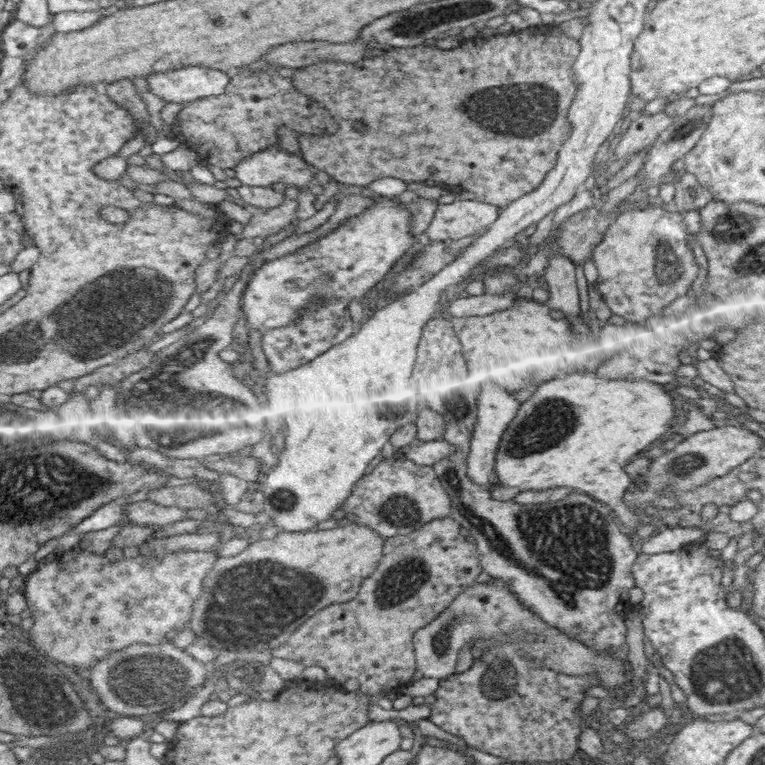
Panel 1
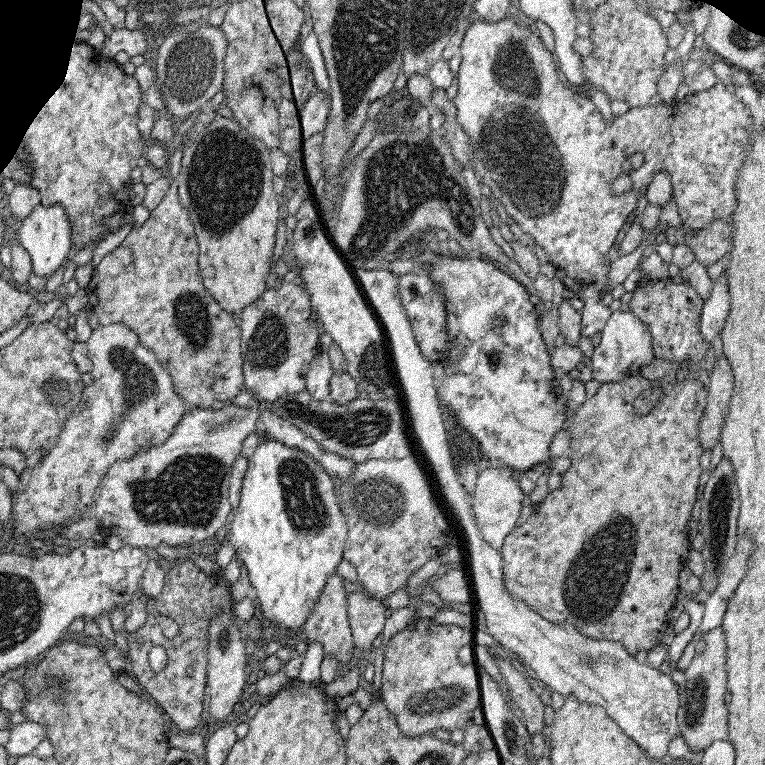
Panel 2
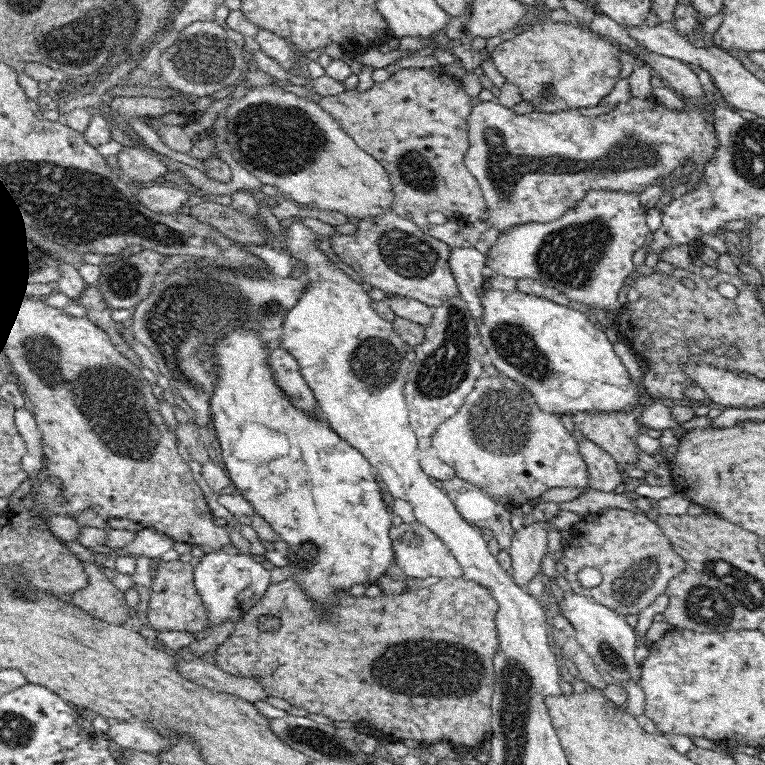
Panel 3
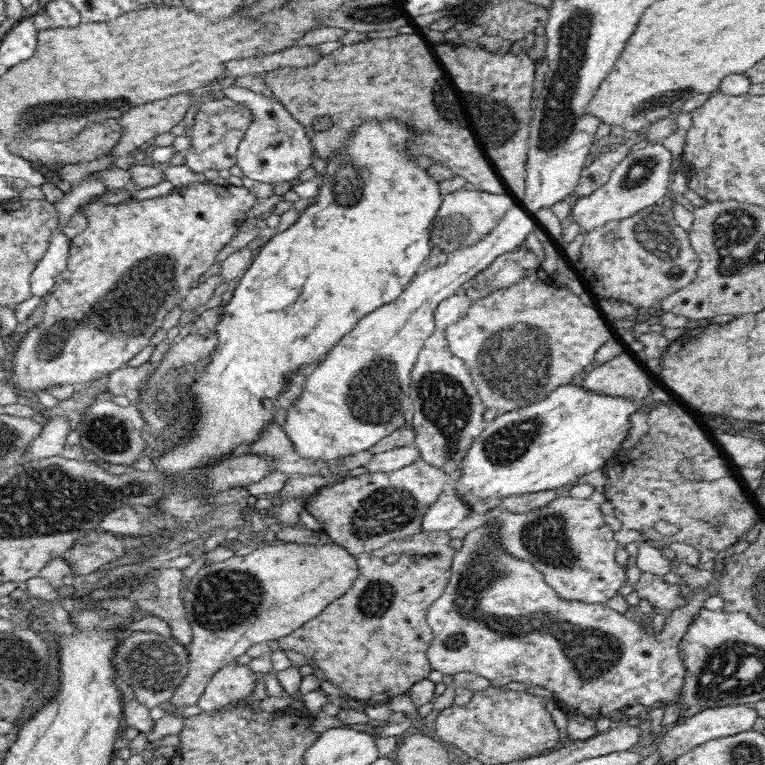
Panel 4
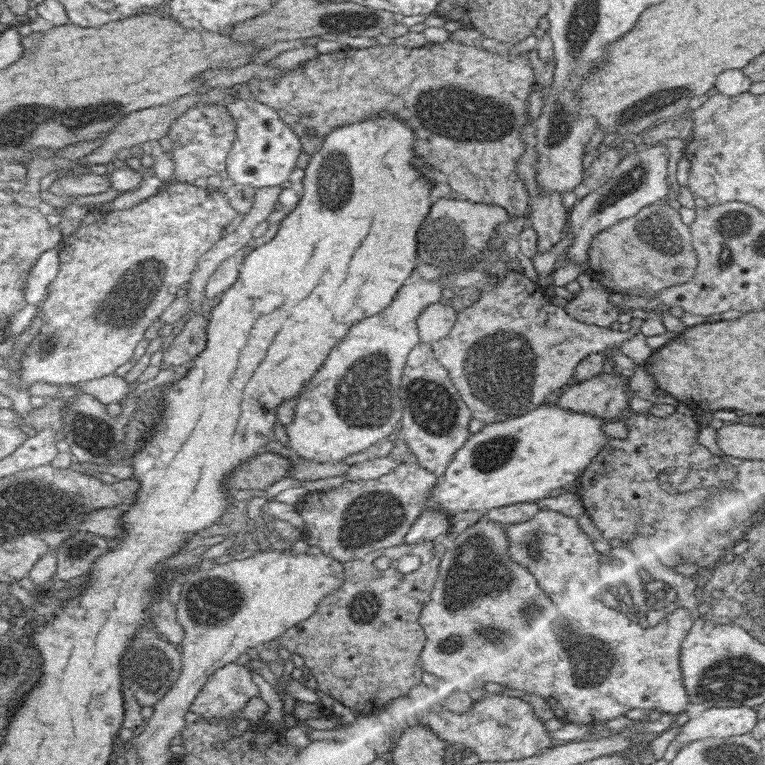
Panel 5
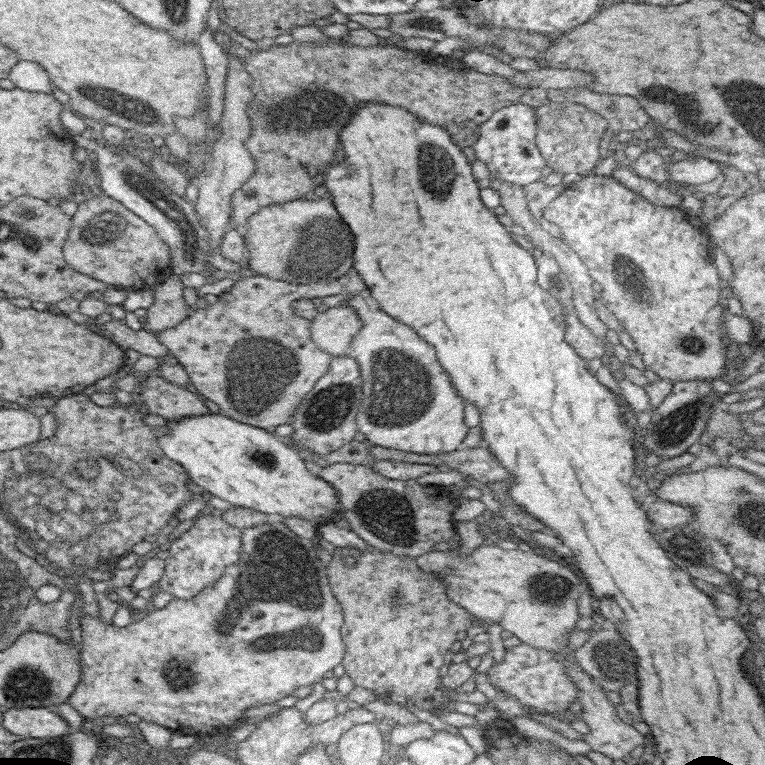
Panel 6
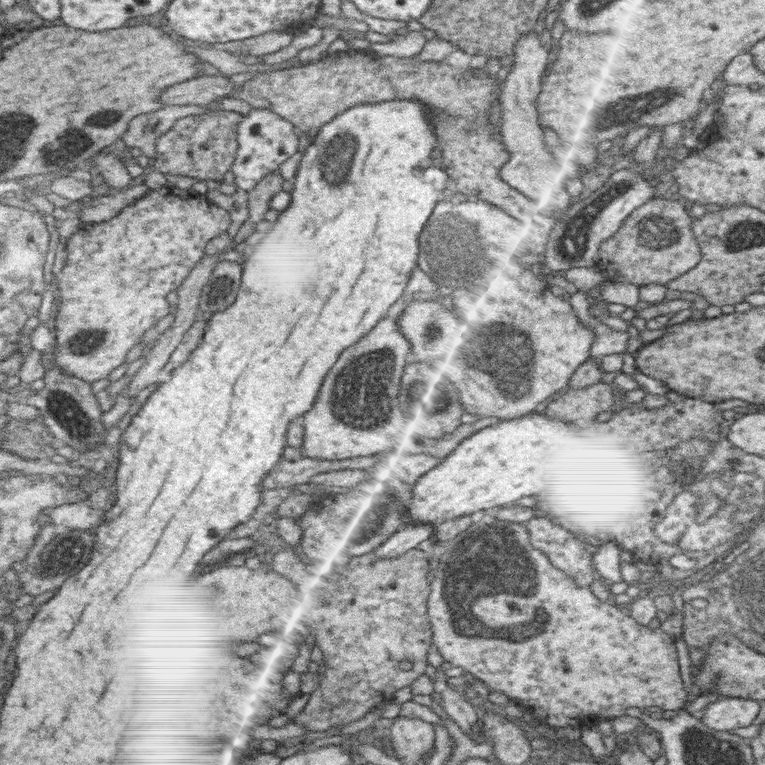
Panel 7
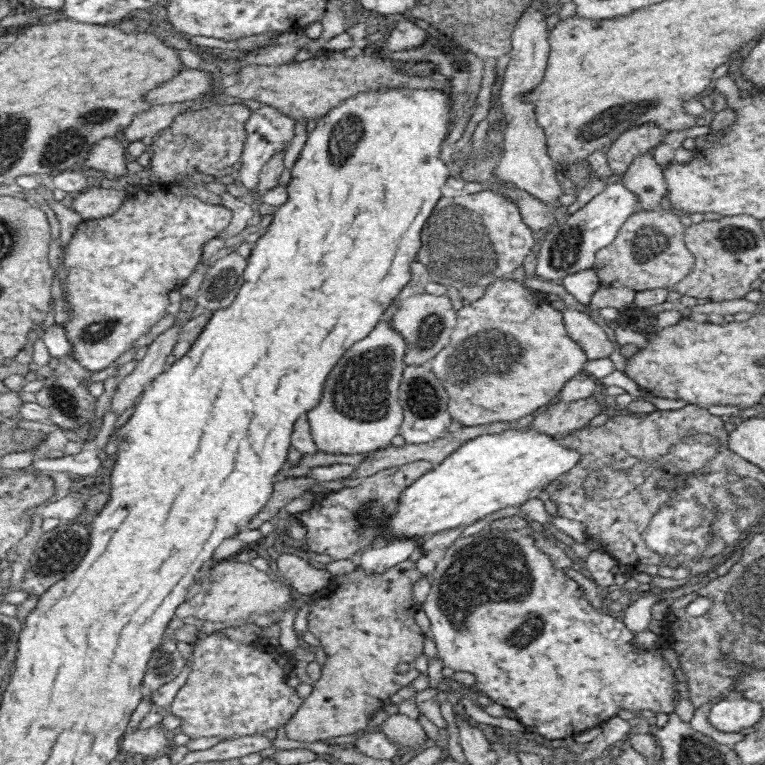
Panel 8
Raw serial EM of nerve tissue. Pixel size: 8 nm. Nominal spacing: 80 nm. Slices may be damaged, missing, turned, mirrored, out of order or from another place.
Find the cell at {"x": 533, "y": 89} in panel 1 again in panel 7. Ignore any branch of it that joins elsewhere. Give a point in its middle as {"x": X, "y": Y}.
{"x": 311, "y": 96}

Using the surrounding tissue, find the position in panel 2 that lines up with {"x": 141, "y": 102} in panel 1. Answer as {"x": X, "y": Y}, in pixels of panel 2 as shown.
{"x": 715, "y": 251}

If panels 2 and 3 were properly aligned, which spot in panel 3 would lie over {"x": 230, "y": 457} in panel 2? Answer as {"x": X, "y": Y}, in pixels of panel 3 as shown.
{"x": 526, "y": 279}

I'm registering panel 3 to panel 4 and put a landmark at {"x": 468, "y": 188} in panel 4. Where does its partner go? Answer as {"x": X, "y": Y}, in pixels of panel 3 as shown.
{"x": 421, "y": 580}

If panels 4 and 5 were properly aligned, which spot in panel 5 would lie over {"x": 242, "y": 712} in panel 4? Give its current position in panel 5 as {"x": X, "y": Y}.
{"x": 234, "y": 716}

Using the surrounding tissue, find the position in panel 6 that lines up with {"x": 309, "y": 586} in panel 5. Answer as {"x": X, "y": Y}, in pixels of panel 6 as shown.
{"x": 446, "y": 576}

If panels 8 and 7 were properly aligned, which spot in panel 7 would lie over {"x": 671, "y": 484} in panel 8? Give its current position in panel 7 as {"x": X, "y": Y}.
{"x": 674, "y": 478}

